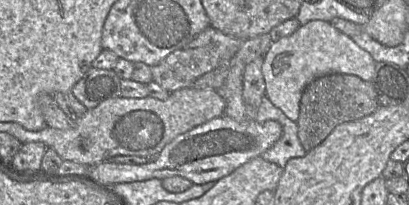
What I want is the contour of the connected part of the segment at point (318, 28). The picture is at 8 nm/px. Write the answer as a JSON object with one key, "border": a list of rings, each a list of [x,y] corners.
{"border":[[[309,21],[299,26],[291,35],[272,42],[268,48],[262,64],[265,96],[290,120],[296,122],[303,90],[313,80],[324,75],[340,73],[356,75],[364,81],[371,82],[375,63],[367,51],[330,22]]]}

